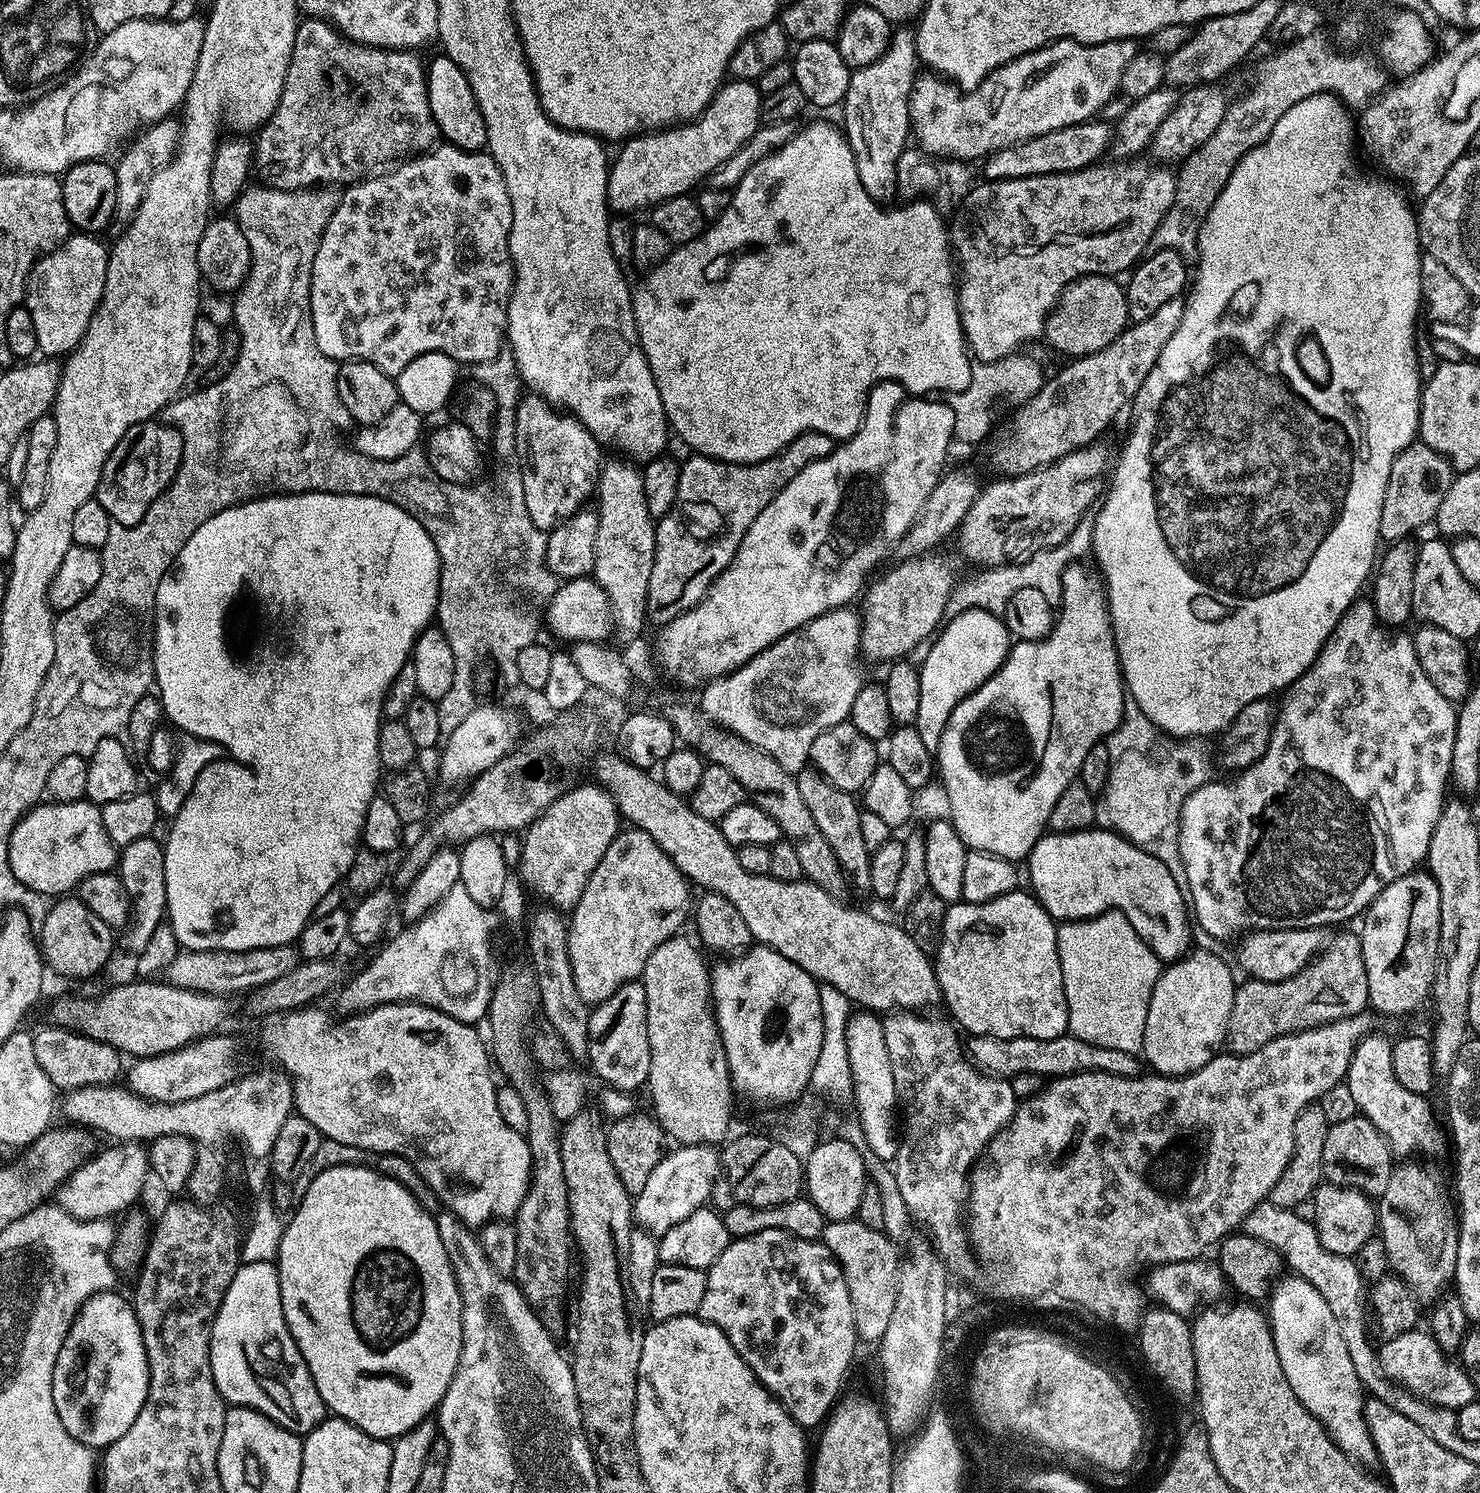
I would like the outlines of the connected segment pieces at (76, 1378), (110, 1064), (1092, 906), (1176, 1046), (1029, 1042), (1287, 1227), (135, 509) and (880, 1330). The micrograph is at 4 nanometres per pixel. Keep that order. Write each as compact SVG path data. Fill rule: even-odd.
M116 1290L97 1293L87 1301L58 1352L58 1362L54 1362L52 1393L58 1418L73 1438L93 1450L103 1450L118 1442L118 1438L134 1426L134 1418L138 1418L138 1410L142 1410L148 1397L148 1359L140 1323L135 1307L129 1301L127 1304L118 1293Z
M63 1026L35 1029L34 1054L38 1057L38 1066L46 1070L46 1078L58 1090L95 1088L108 1086L120 1072L121 1053L114 1046L101 1040L95 1040L82 1032Z
M1107 830L1045 834L1026 858L1027 864L1028 880L1032 883L1031 891L1042 907L1051 914L1053 920L1087 920L1089 916L1098 916L1102 912L1115 910L1128 917L1138 938L1142 938L1142 942L1150 946L1150 950L1160 961L1168 962L1173 958L1183 957L1189 951L1188 943L1192 940L1193 925L1190 923L1186 893L1178 890L1178 882L1174 882L1174 874L1170 874L1165 864L1158 862L1158 858L1146 854L1123 836L1117 836L1115 832Z
M1192 950L1183 958L1169 963L1161 971L1158 982L1154 986L1154 994L1150 998L1150 1010L1146 1014L1143 1059L1145 1061L1148 1059L1156 1067L1153 1069L1165 1076L1187 1076L1206 1066L1206 1062L1210 1062L1214 1055L1212 1044L1218 1043L1219 1040L1221 1043L1225 1039L1237 987L1238 980L1232 977L1231 966L1212 952Z
M1071 1034L1049 1040L1039 1040L1038 1038L999 1040L993 1036L972 1036L969 1041L969 1044L968 1041L966 1044L966 1052L971 1063L985 1073L1001 1078L1011 1078L1023 1072L1043 1078L1055 1078L1073 1076L1075 1072L1085 1070L1114 1072L1117 1076L1134 1076L1141 1071L1141 1061L1133 1053L1110 1050L1106 1046L1094 1046Z
M1265 1202L1244 1219L1242 1232L1264 1242L1280 1253L1283 1263L1288 1264L1293 1273L1304 1277L1314 1285L1318 1294L1326 1298L1326 1306L1334 1310L1334 1318L1338 1318L1338 1326L1342 1330L1342 1338L1346 1338L1346 1350L1350 1350L1350 1362L1354 1362L1354 1370L1358 1370L1358 1378L1364 1383L1365 1389L1375 1399L1386 1402L1390 1410L1406 1415L1408 1406L1414 1402L1416 1393L1411 1389L1397 1384L1395 1380L1378 1371L1378 1352L1368 1341L1368 1328L1364 1325L1364 1306L1366 1310L1366 1281L1361 1276L1355 1259L1351 1256L1334 1254L1322 1246L1316 1225L1311 1219L1299 1216L1299 1211L1291 1208L1279 1208L1271 1202Z
M153 418L130 426L130 430L126 430L118 446L114 446L114 450L106 458L94 498L102 502L102 510L110 514L114 524L129 528L142 522L146 510L150 510L154 501L172 483L183 453L184 443L180 432L173 425Z
M859 1218L829 1220L824 1225L822 1242L840 1263L846 1286L850 1290L850 1302L854 1306L854 1326L861 1341L880 1342L889 1325L898 1298L900 1253L883 1230L866 1226Z

